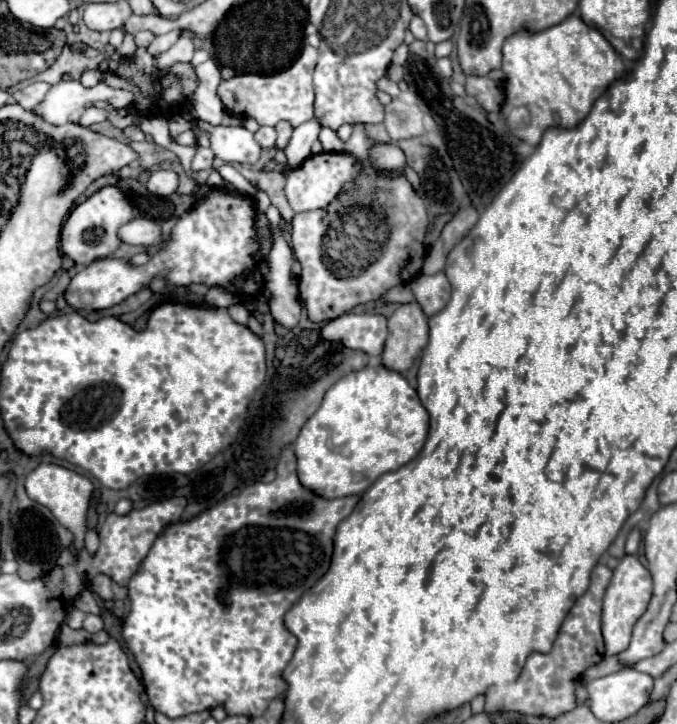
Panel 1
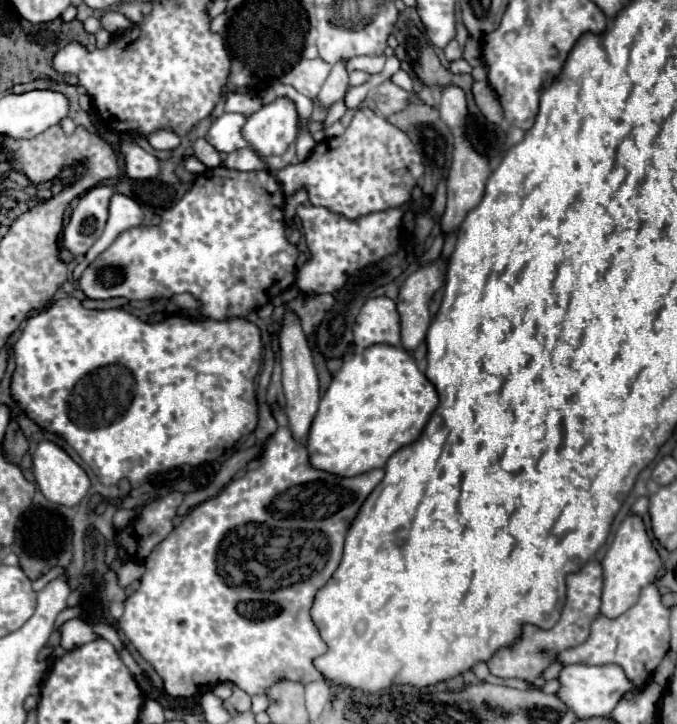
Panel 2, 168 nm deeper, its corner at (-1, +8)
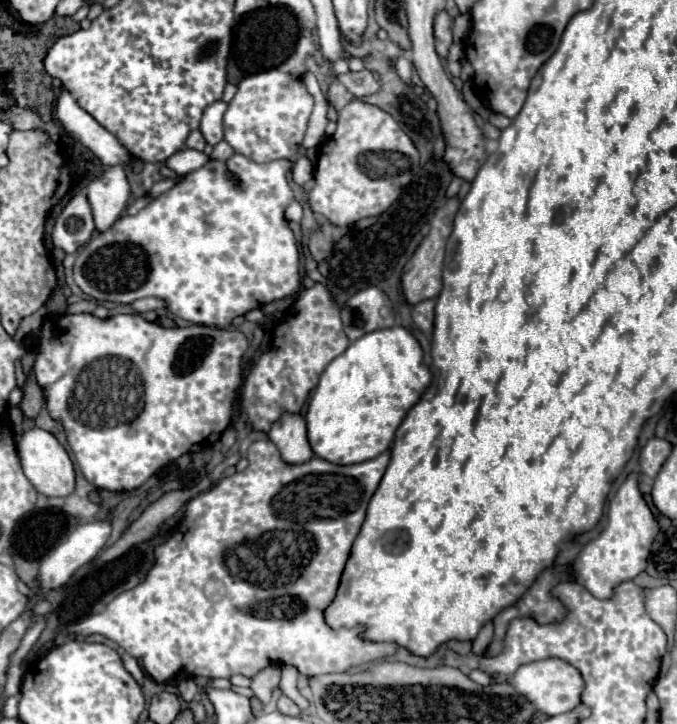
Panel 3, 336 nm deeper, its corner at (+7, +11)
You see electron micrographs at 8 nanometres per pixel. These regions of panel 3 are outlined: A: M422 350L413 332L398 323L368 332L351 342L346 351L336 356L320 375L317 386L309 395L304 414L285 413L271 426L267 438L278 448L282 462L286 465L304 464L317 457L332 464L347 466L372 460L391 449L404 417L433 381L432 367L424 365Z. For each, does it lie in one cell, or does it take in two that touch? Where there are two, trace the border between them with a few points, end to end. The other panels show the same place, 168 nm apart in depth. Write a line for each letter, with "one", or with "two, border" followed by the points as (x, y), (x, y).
A: two, border (304, 414), (307, 440), (315, 456)

